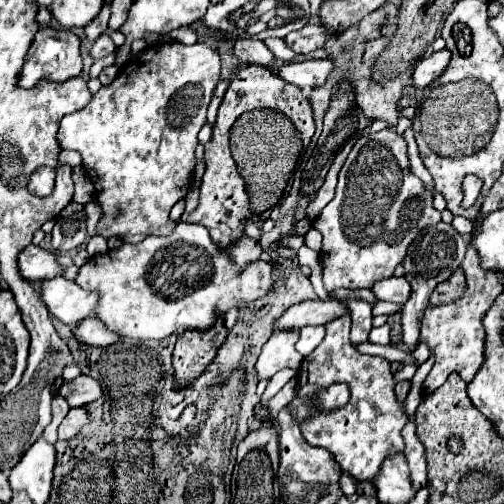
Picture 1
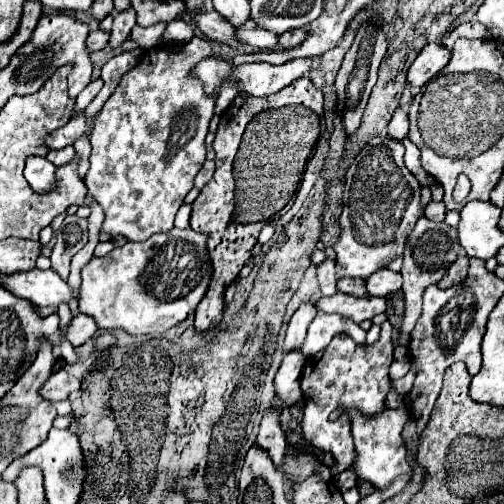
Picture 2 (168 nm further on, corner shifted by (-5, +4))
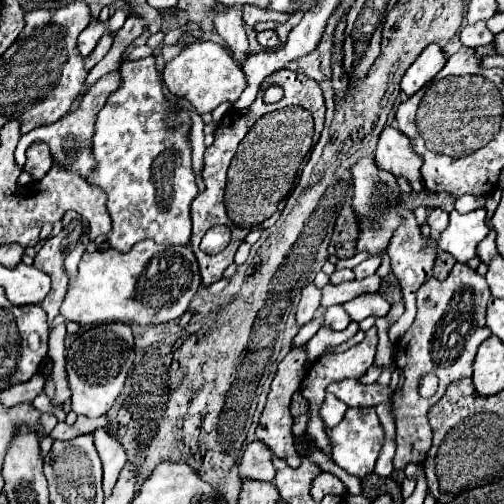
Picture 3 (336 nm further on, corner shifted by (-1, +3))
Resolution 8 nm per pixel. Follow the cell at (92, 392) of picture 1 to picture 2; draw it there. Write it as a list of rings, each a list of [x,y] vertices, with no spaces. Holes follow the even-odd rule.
[[[59,370],[51,374],[51,378],[41,388],[41,396],[55,402],[55,400],[67,400],[73,390],[81,390],[81,380],[71,376],[67,370]]]

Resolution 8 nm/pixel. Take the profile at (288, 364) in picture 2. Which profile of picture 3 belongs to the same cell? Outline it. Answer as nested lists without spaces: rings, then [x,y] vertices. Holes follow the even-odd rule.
[[[319,315],[319,317],[315,317],[315,319],[311,319],[309,323],[305,323],[303,327],[301,327],[301,331],[299,331],[299,335],[293,339],[293,345],[295,347],[299,347],[299,345],[303,345],[303,343],[307,343],[319,329],[321,329],[321,325],[323,325],[323,317]]]

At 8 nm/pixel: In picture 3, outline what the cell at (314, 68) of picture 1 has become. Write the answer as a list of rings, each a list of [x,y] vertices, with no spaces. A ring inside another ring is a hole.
[[[195,41],[191,45],[185,45],[177,57],[167,61],[163,79],[167,89],[173,95],[185,97],[191,101],[191,105],[203,115],[213,111],[223,101],[237,101],[239,95],[245,89],[245,73],[241,67],[231,59],[227,49],[213,41]]]

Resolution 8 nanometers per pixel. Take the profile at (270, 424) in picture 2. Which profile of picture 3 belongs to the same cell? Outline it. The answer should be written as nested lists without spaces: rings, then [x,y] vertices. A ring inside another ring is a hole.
[[[261,441],[249,443],[241,461],[239,461],[239,479],[271,483],[275,477],[271,455],[273,453],[267,449],[265,443],[261,443]]]

